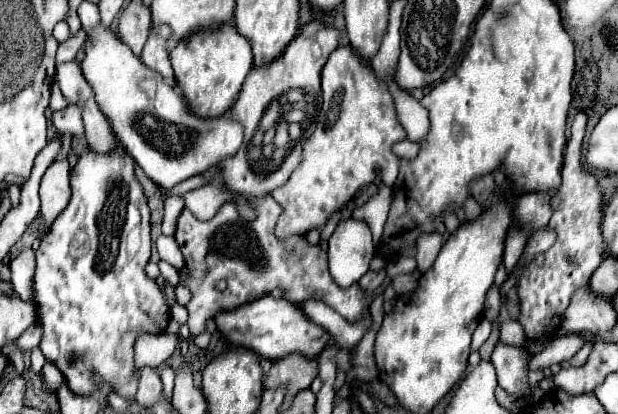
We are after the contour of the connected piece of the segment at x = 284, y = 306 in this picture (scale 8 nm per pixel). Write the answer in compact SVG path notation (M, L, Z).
M270 295L252 301L250 305L242 305L230 313L218 313L214 321L218 325L218 331L230 343L246 349L252 347L252 351L270 361L284 359L292 353L300 353L306 359L314 359L330 343L330 335L326 335L326 331L320 325L314 325L298 305L286 299L274 299Z

